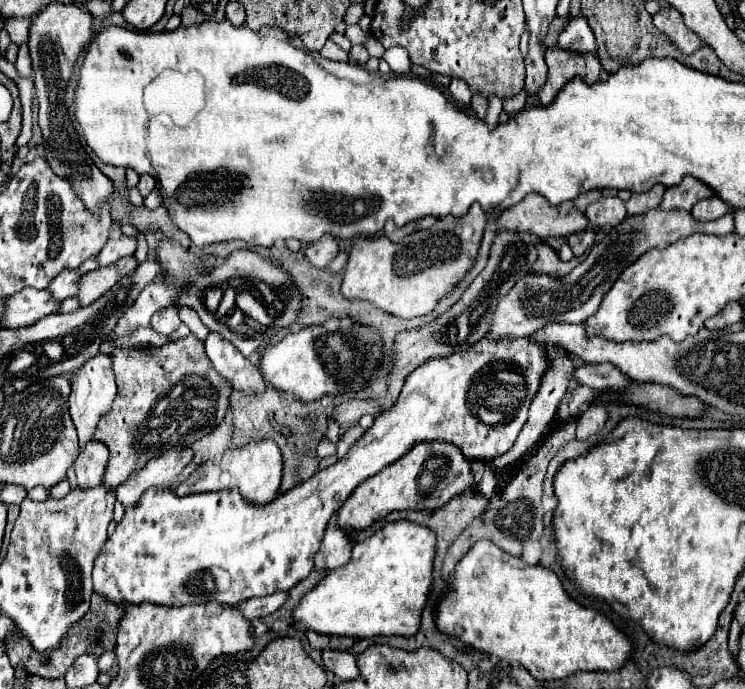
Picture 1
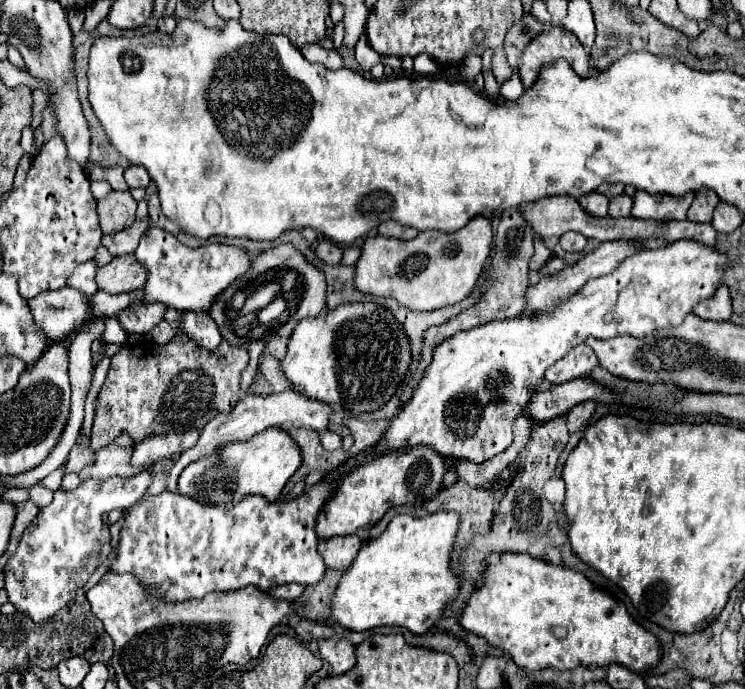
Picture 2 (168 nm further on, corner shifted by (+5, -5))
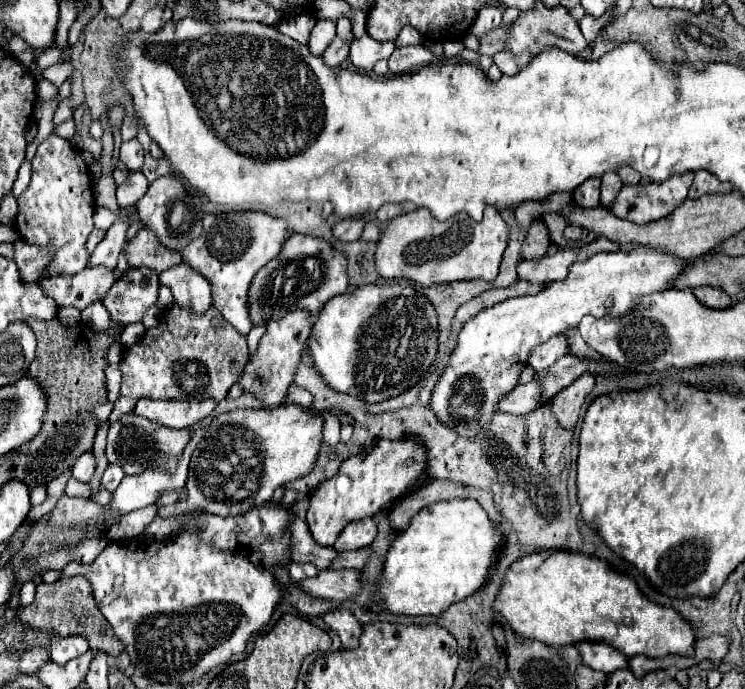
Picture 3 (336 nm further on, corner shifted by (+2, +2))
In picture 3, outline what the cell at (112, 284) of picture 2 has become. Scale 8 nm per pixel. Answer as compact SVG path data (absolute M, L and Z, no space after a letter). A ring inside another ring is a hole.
M147 228L139 230L137 236L123 246L123 252L129 268L151 268L157 274L181 262L179 254L175 250L167 250L165 246L161 246L153 232Z

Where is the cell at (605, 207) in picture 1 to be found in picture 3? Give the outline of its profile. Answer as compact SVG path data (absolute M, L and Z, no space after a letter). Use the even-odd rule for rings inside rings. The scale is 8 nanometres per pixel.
M599 178L585 180L573 194L575 202L583 208L597 208L599 206L599 186L601 186Z

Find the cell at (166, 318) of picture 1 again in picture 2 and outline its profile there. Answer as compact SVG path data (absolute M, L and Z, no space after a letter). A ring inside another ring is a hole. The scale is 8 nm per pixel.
M160 301L154 303L140 303L138 307L126 307L120 309L116 313L118 323L122 325L122 329L126 333L138 333L144 335L146 331L150 331L154 325L158 325L162 321L162 313L164 313L164 305Z

